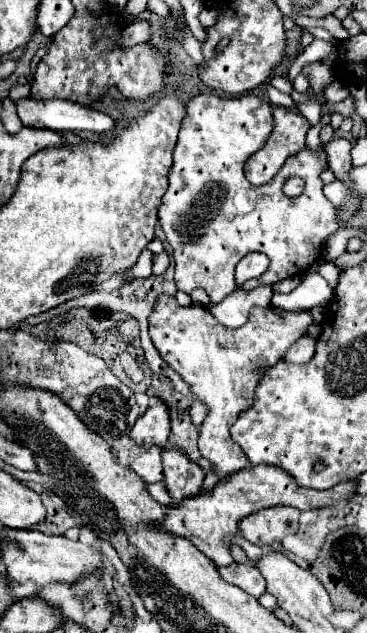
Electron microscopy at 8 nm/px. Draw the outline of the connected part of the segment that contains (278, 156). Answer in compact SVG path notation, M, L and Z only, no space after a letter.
M275 108L273 119L275 133L269 137L267 145L245 165L245 177L253 185L263 185L273 179L287 157L305 146L307 132L311 127L300 112L287 108Z

